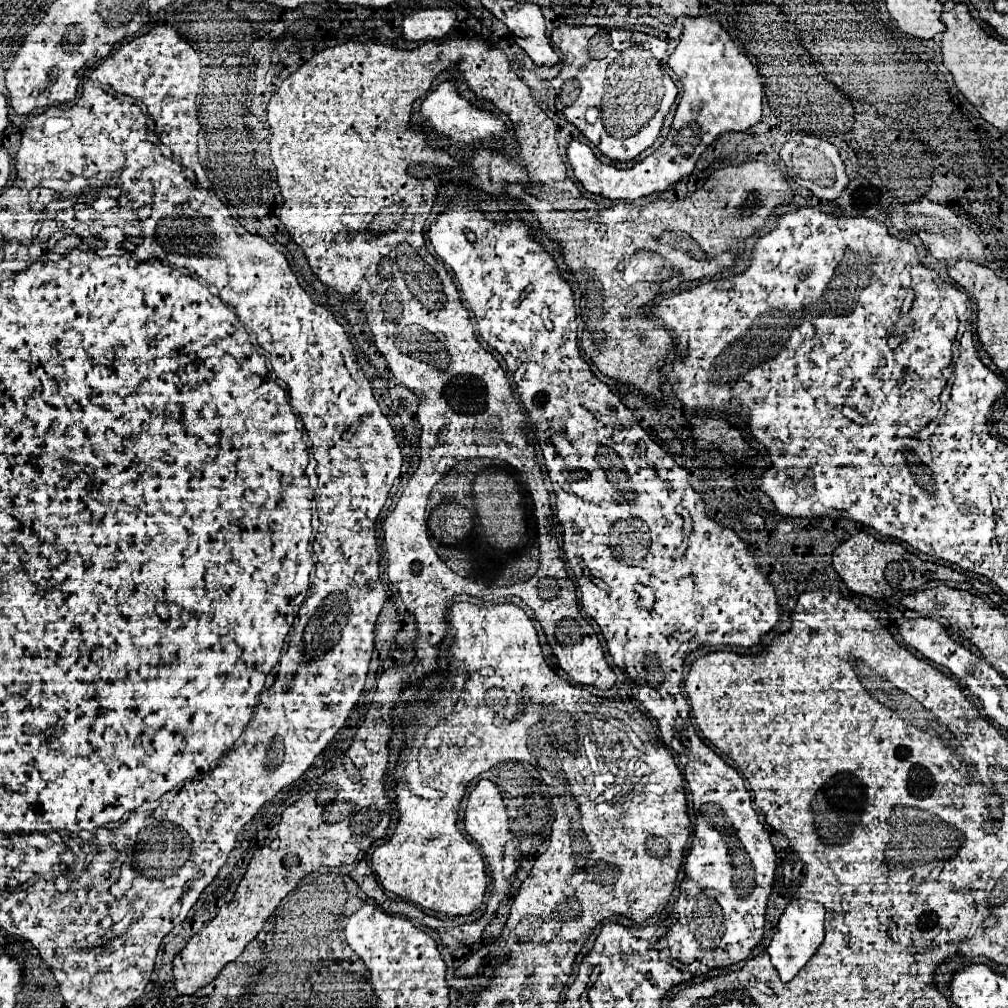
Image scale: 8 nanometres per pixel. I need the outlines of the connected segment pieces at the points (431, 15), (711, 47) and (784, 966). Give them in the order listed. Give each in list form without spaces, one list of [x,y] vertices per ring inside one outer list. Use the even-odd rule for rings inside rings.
[[[423,9],[407,15],[403,21],[403,37],[409,41],[435,41],[447,37],[455,27],[451,9]]]
[[[685,17],[679,45],[667,64],[683,83],[681,101],[675,111],[673,127],[665,143],[655,153],[627,169],[619,169],[599,161],[593,149],[583,141],[573,139],[569,143],[567,159],[575,171],[575,177],[589,193],[633,201],[657,191],[669,191],[681,177],[693,171],[697,159],[717,135],[725,131],[747,131],[761,119],[763,85],[759,73],[737,49],[731,35],[719,21],[709,17]]]
[[[793,901],[781,915],[773,939],[767,947],[767,953],[771,955],[771,963],[777,967],[783,983],[789,983],[799,973],[799,969],[809,961],[815,949],[823,943],[823,921],[825,909],[817,901]]]

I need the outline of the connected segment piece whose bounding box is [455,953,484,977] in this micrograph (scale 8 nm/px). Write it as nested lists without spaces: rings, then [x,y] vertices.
[[[477,953],[471,954],[471,956],[455,971],[459,977],[465,977],[465,975],[475,975],[481,967],[484,966],[484,958],[479,958]]]

